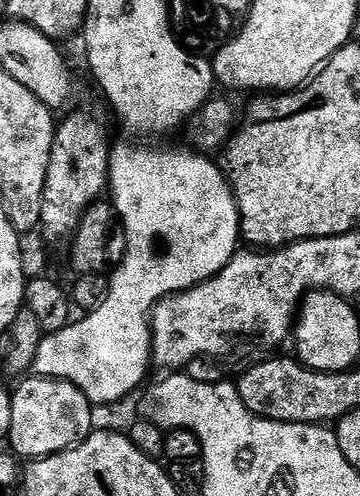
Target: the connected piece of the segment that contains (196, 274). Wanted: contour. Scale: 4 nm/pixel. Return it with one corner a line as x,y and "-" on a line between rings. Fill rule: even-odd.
113,145
109,154
109,177
107,180
107,193
111,198
111,206
113,208
116,220
119,225
125,228
125,258
117,265
117,270
109,277
109,290
104,290
103,296
98,300
96,307
88,310
84,314
82,321
77,319
70,320
67,327
63,327
54,333
44,334
39,343
39,349
35,351
35,357
31,366
32,372
38,377
54,377
56,381
69,381
75,387
79,387
79,391
83,391
83,395
93,405
103,405
115,403
117,400
123,399
131,392
135,392
142,388
141,380
145,377
145,371
151,365
151,334
149,331
149,318
153,312
153,306
161,302
165,297
171,296
173,293
182,293
187,291
192,285
203,283
207,279
211,279
219,271
223,271
223,267
227,267
227,263
232,259
233,254
238,252
239,242
242,240
241,235
241,216
237,210
237,200
233,198
233,189
230,187
228,180
223,172
222,166
217,165
213,161
208,161
208,156
202,155
200,152
192,151
188,153
185,149
148,149
147,146
141,145
-
158,237
165,244
165,254
157,257
157,245
153,240

